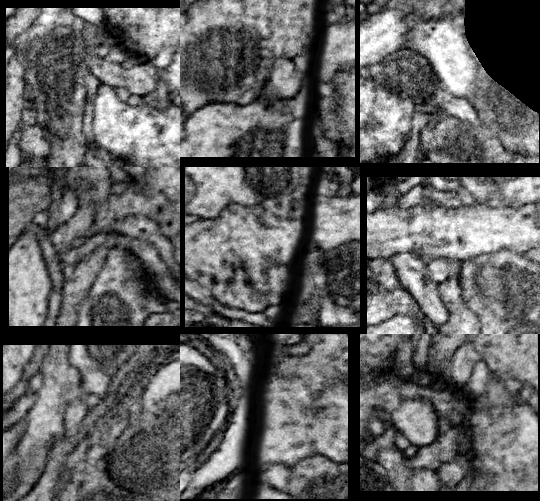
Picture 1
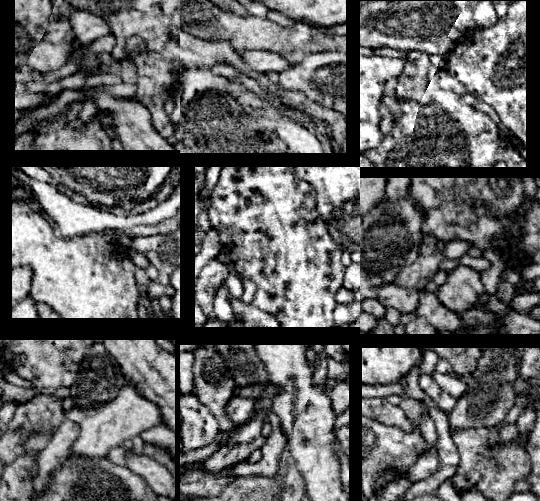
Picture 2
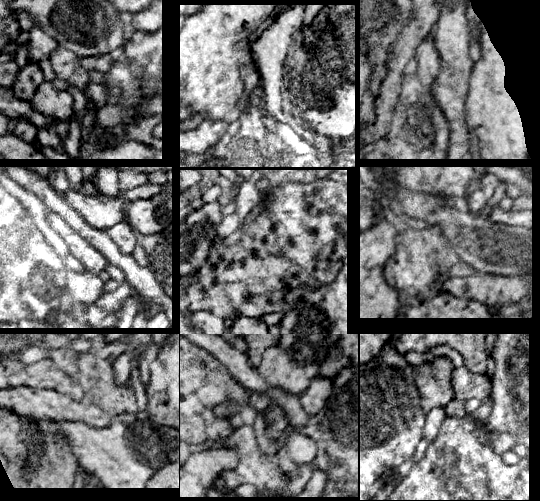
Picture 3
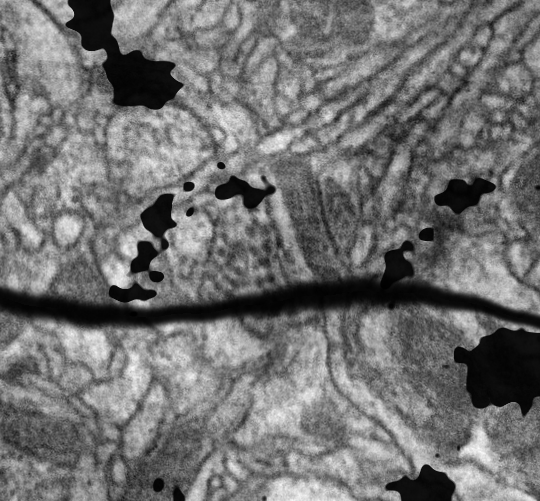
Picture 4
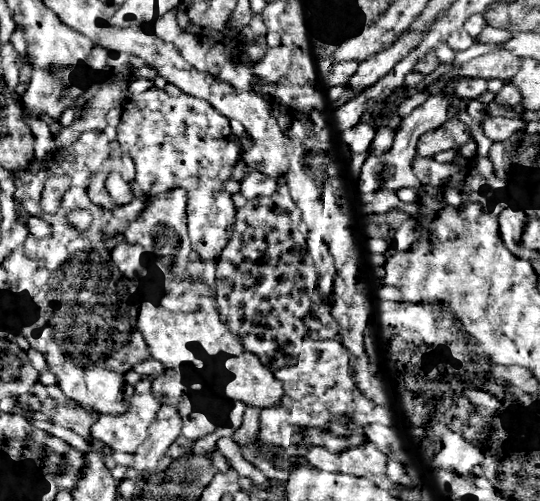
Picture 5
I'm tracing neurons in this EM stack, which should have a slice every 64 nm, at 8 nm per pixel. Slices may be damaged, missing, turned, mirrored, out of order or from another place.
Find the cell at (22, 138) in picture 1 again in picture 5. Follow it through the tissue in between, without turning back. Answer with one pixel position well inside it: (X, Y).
(167, 428)

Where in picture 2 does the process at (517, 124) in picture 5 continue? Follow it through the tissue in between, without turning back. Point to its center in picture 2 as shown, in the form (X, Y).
(405, 300)

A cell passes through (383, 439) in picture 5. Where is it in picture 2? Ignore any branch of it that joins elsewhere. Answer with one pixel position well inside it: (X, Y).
(261, 61)

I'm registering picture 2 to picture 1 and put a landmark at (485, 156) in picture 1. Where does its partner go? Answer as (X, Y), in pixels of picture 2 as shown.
(25, 460)

